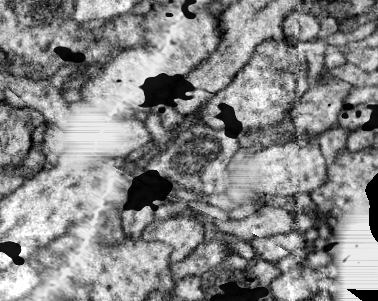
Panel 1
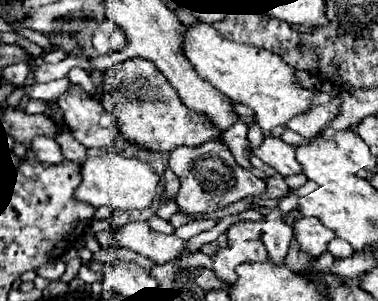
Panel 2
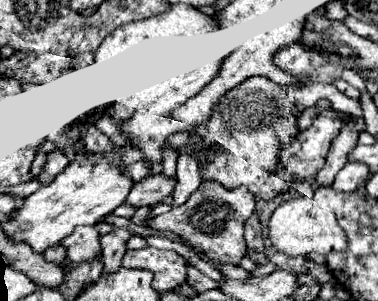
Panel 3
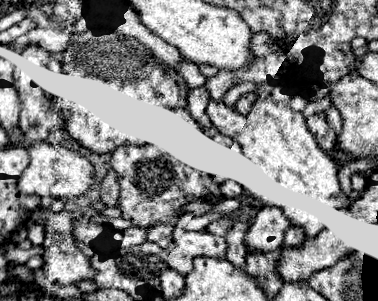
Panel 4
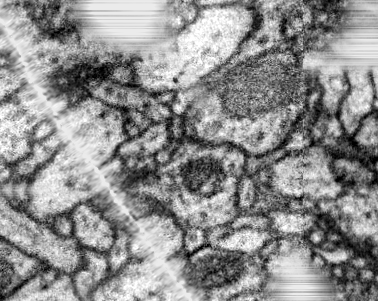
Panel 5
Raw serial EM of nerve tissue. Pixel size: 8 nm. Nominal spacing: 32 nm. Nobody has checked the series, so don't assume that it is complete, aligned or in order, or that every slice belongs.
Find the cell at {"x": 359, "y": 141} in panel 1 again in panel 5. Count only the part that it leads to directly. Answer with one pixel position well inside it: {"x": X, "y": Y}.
{"x": 371, "y": 135}

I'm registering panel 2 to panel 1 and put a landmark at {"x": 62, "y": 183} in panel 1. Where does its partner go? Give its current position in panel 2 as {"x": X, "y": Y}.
{"x": 341, "y": 190}

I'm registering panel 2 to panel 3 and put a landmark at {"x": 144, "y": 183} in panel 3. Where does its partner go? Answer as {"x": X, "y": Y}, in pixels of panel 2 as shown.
{"x": 281, "y": 147}

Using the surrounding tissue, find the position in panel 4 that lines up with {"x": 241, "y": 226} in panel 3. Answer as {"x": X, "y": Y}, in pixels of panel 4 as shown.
{"x": 124, "y": 179}

